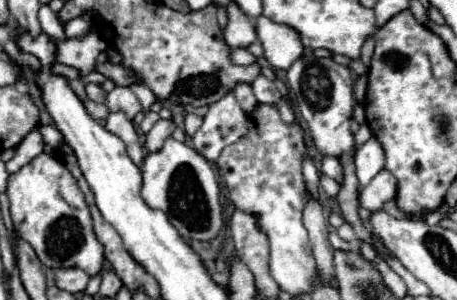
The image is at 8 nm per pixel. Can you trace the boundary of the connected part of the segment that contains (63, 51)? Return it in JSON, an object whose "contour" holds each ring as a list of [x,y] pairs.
{"contour":[[[91,30],[83,38],[65,38],[57,42],[55,60],[73,68],[79,68],[81,74],[89,74],[95,66],[99,52],[107,50],[107,42],[97,30]]]}

